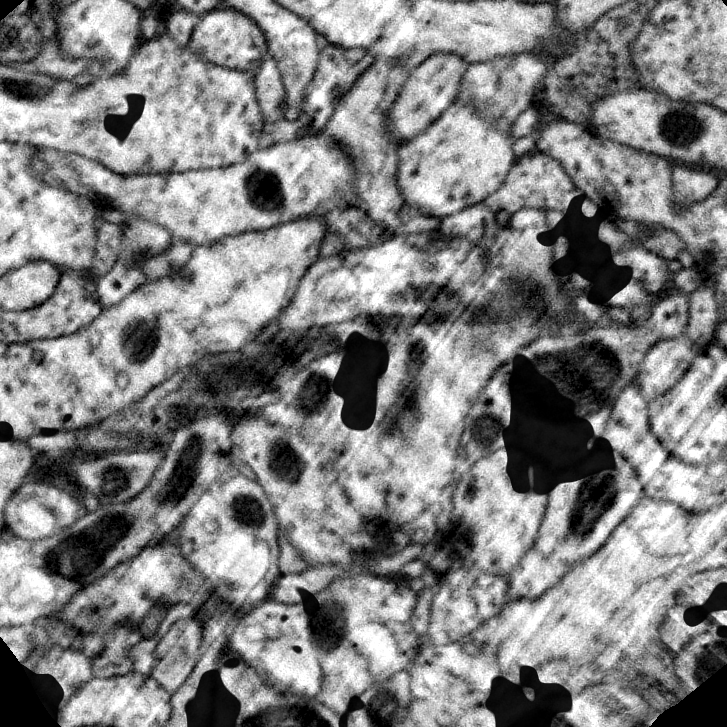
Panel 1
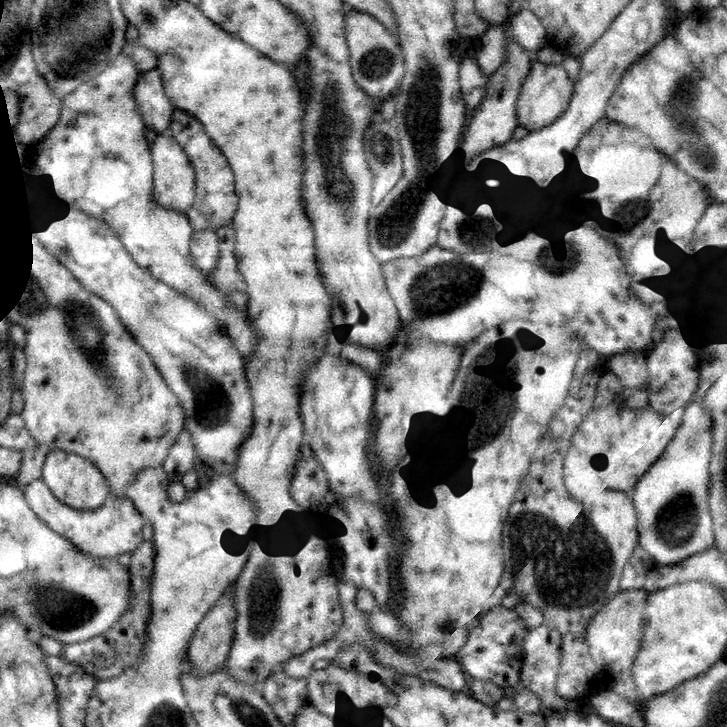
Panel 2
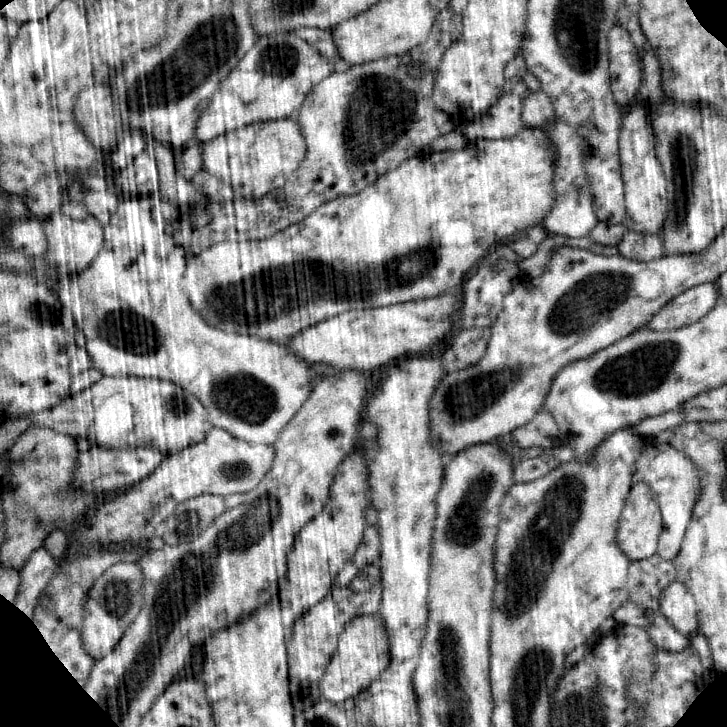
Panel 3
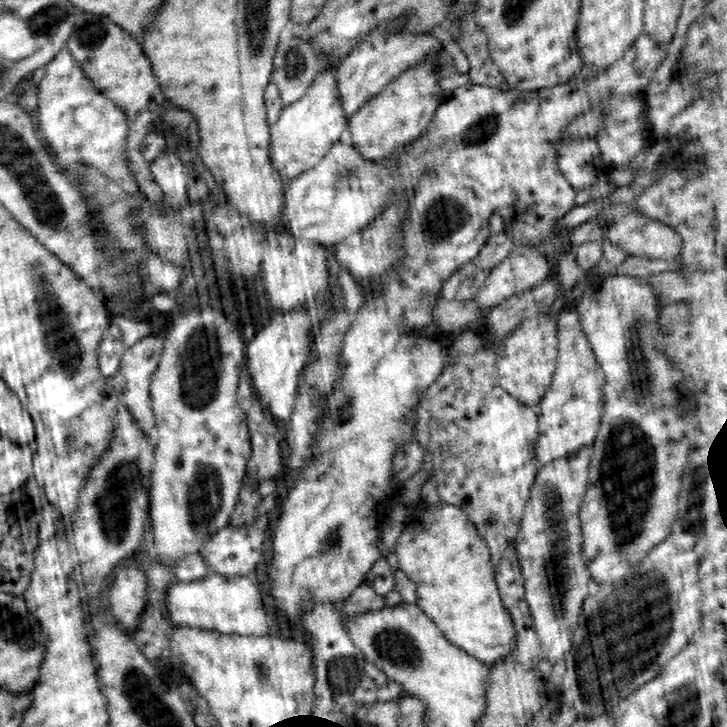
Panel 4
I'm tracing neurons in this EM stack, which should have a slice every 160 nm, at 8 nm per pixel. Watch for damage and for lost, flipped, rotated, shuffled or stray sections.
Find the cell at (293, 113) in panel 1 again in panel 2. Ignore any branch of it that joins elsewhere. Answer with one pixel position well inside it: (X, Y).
(118, 528)

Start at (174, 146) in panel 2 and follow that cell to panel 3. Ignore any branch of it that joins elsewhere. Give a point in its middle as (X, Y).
(363, 651)

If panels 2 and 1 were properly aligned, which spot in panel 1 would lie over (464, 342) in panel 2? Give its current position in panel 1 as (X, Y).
(336, 430)

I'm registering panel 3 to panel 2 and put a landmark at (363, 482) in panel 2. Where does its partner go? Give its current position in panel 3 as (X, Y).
(428, 317)

